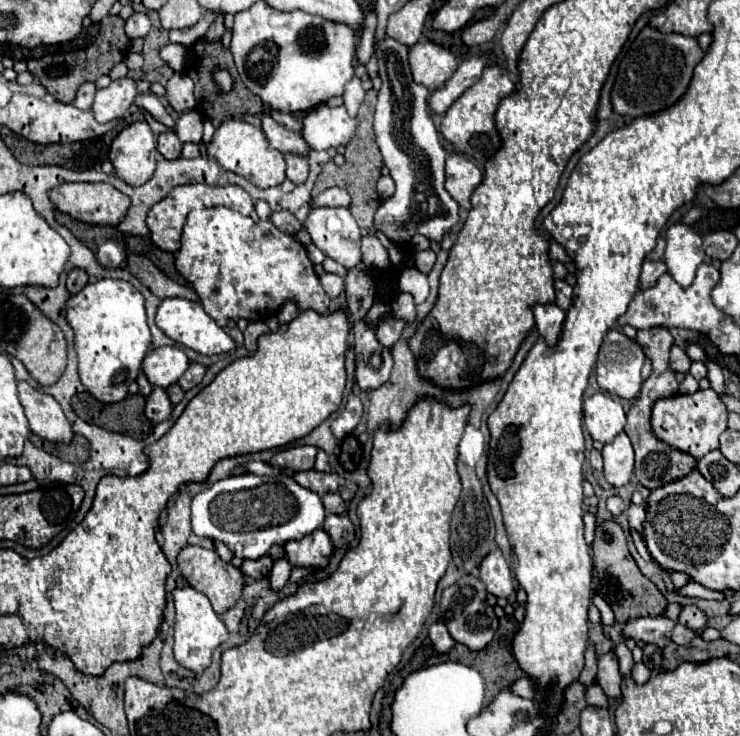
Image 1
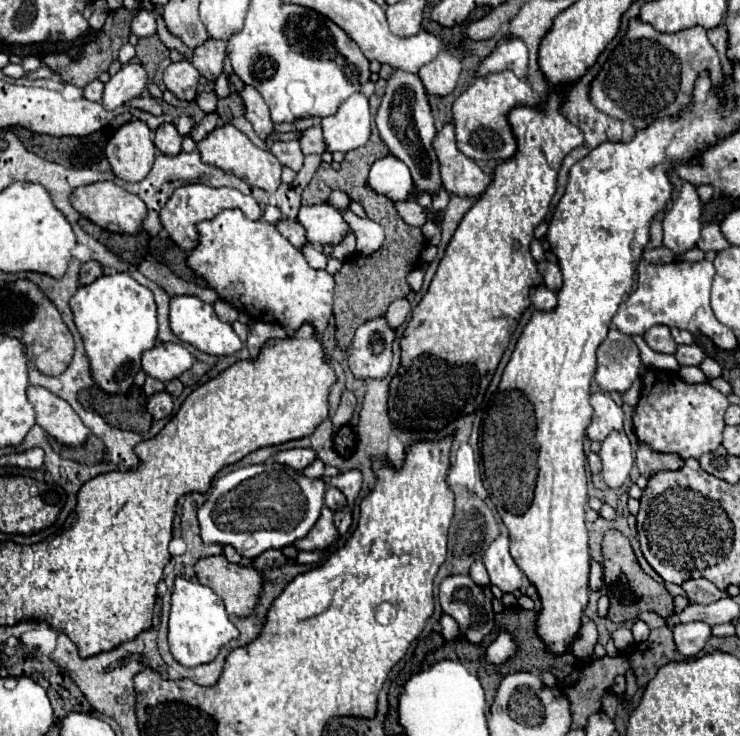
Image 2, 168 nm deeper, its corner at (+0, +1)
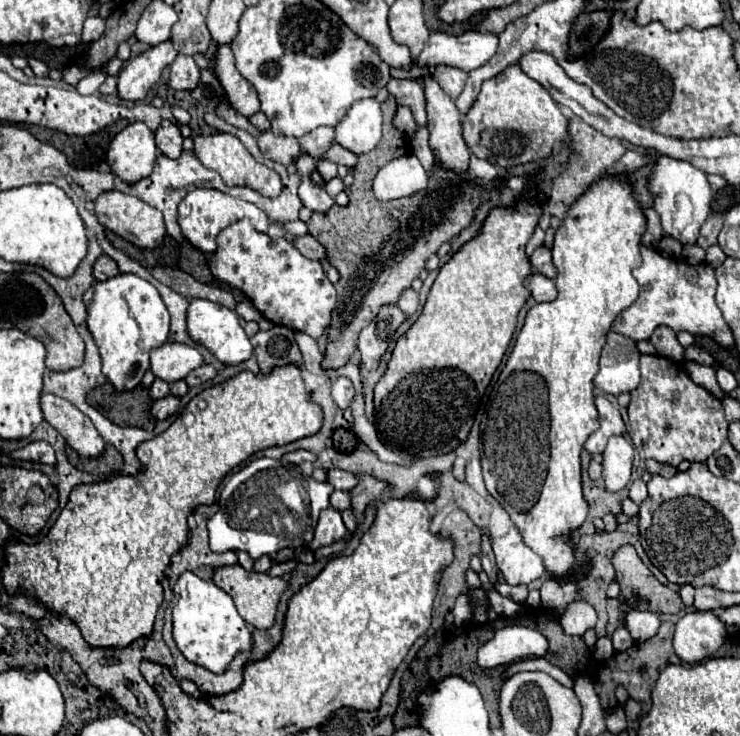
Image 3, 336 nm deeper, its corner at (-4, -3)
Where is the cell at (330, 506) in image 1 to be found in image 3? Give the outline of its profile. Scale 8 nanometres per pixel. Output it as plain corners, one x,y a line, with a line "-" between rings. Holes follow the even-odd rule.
335,490
335,492
331,494
331,506
333,506
335,510
339,510
339,512
343,512
343,510
351,508
349,492
343,492
343,490

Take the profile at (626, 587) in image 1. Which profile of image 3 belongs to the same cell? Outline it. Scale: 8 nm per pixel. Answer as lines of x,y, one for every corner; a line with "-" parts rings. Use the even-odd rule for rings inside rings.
631,544
621,546
613,558
611,558
613,566
615,566
615,580
621,586
621,598
633,608
633,610
641,610
641,612
655,612
655,614
677,614
681,610
681,598
677,592
673,592
671,588
663,586
653,574
651,570
641,562
641,558
637,556
635,548

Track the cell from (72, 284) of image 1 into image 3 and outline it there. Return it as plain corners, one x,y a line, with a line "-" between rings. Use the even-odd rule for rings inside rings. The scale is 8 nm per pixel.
99,256
95,266
93,266
93,278
95,280
107,280
111,276
117,276
119,270
117,270
117,264
109,258
109,256

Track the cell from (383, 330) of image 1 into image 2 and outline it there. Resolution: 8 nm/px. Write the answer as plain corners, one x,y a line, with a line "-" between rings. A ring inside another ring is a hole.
397,298
389,306
385,318
387,318
387,322
389,322
391,328
397,328
397,326
401,326
405,322
405,318
407,318
409,312
411,312
411,304
407,302
407,298

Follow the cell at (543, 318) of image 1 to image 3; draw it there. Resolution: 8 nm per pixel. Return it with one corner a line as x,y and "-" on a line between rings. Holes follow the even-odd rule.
537,272
527,278
527,288
531,290
531,296
537,302
553,302
555,296
557,296
553,280
549,280
549,278
545,278
545,276
537,274

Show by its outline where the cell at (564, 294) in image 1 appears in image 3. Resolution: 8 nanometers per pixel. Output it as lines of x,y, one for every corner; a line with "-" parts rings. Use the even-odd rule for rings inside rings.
545,246
537,248
529,260
531,260
531,266
535,268
535,272
539,272
551,280
557,276
557,268
551,262
551,250
547,250

